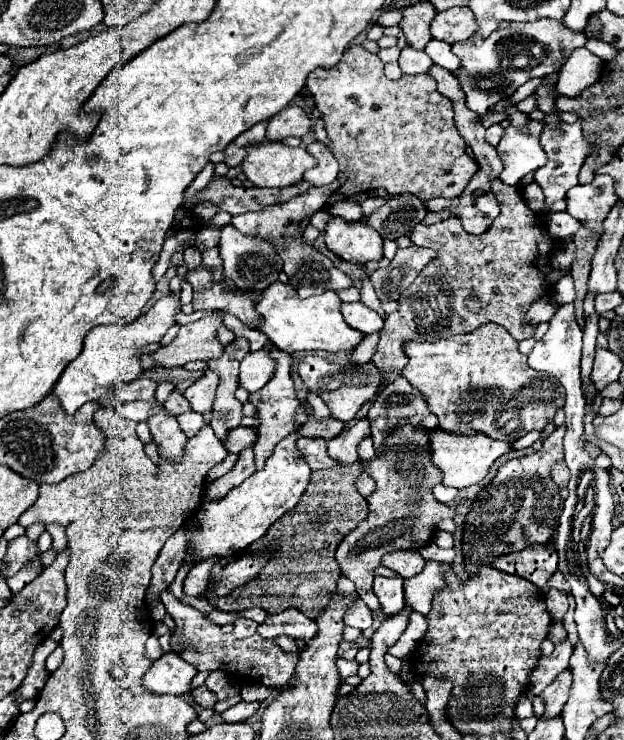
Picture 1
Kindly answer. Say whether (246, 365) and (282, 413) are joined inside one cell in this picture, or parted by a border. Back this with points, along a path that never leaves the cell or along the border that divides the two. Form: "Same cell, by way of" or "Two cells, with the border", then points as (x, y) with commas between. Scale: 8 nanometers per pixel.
Two cells, with the border (250, 393), (260, 390), (275, 373), (276, 362), (269, 358), (265, 349)

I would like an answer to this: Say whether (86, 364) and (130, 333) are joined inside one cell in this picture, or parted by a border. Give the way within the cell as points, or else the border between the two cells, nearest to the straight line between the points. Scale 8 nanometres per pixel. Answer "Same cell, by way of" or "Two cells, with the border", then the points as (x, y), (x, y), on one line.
Same cell, by way of (102, 350)

